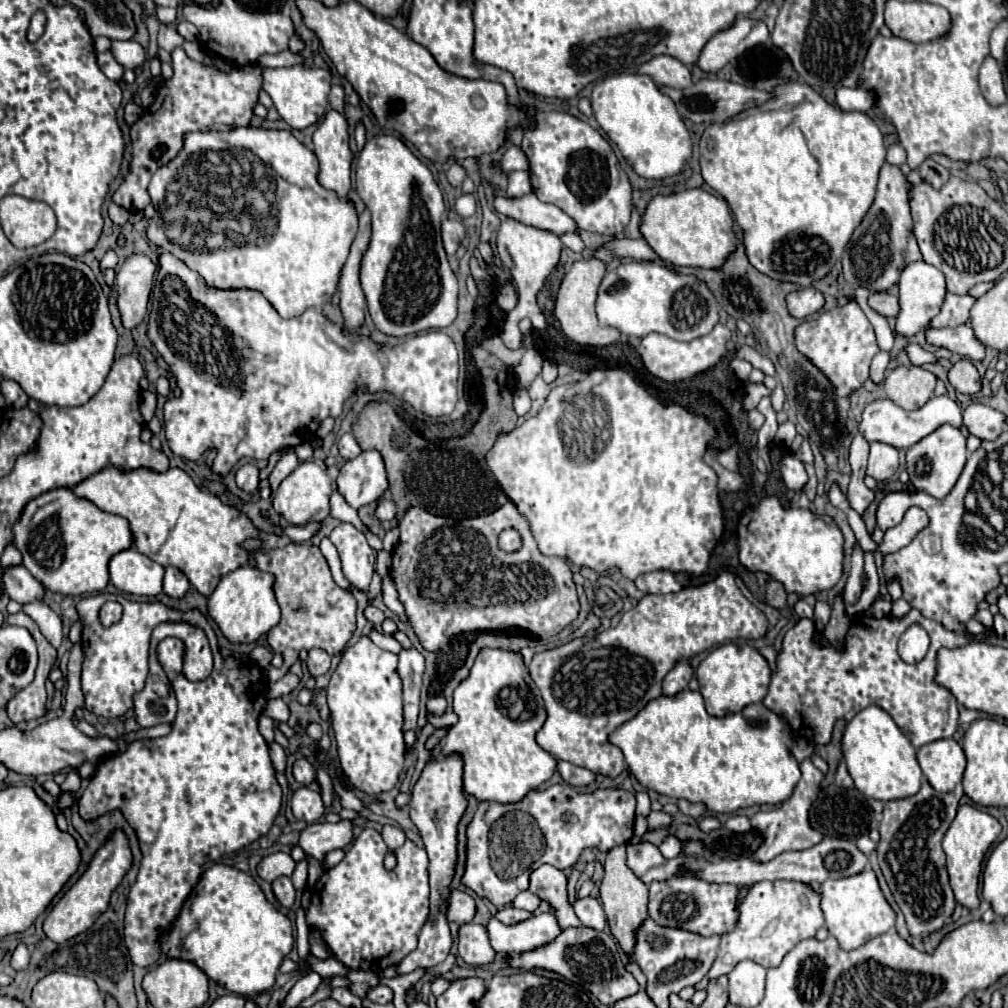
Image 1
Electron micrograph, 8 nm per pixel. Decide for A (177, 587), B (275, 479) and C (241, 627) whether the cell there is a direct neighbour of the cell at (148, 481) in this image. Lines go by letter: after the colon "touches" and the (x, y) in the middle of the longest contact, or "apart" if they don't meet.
A: touches (181, 571)
B: apart
C: touches (225, 576)

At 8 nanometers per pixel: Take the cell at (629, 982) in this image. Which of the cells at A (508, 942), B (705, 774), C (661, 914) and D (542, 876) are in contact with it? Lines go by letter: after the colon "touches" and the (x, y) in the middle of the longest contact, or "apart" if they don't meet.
A: touches (538, 947)
B: apart
C: apart
D: touches (571, 926)

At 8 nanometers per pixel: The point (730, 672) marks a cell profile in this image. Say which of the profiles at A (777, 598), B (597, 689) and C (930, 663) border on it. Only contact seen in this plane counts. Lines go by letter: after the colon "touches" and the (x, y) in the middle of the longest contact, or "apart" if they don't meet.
A: apart
B: touches (728, 641)
C: touches (768, 685)

